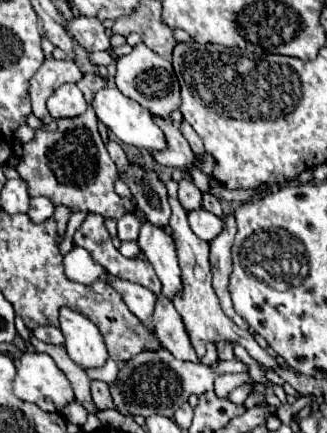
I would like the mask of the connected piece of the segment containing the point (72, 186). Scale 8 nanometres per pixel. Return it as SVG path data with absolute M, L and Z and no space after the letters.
M85 74L77 86L87 100L85 114L77 118L59 118L45 128L35 130L35 140L23 144L23 158L17 164L17 172L27 182L29 196L47 196L55 206L63 204L73 212L85 210L119 220L123 214L133 212L135 204L131 198L121 198L115 192L117 166L107 154L107 148L97 132L95 110L89 106L89 102L93 102L93 94L105 88L105 82L95 74Z

